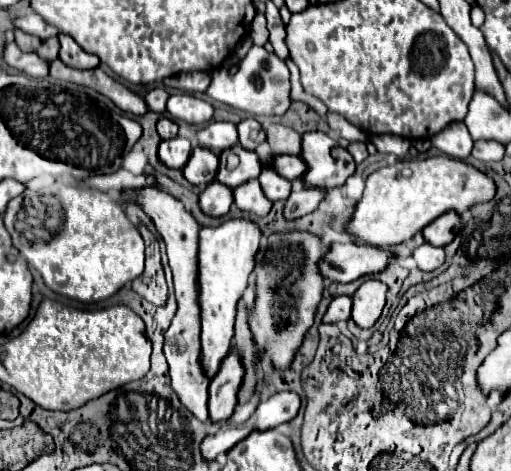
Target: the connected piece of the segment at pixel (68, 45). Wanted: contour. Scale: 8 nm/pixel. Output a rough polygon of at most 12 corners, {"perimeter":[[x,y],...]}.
{"perimeter":[[60,33],[60,59],[68,67],[96,69],[98,57]]}

